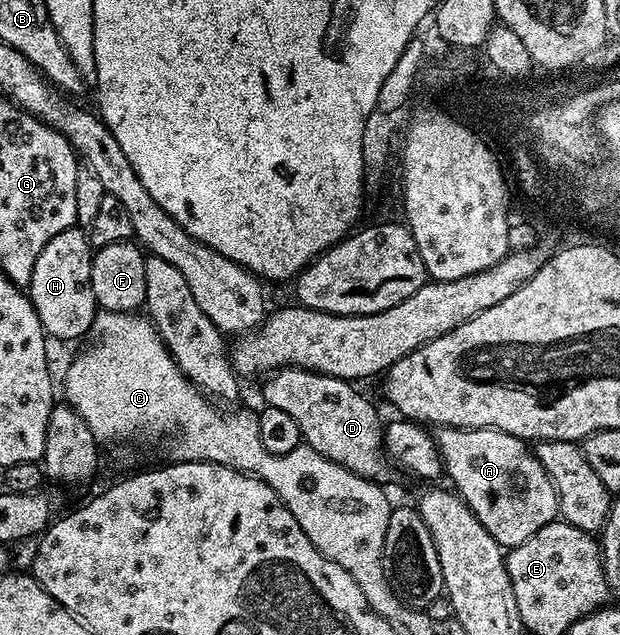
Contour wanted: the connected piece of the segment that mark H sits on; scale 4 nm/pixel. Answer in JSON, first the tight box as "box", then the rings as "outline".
{"box":[29,226,97,340],"outline":[[[79,226],[61,230],[57,238],[49,238],[45,250],[37,254],[37,262],[33,262],[29,295],[31,305],[37,310],[37,318],[48,337],[75,340],[78,336],[86,337],[90,333],[91,324],[97,315],[91,277],[92,255],[88,233]]]}

